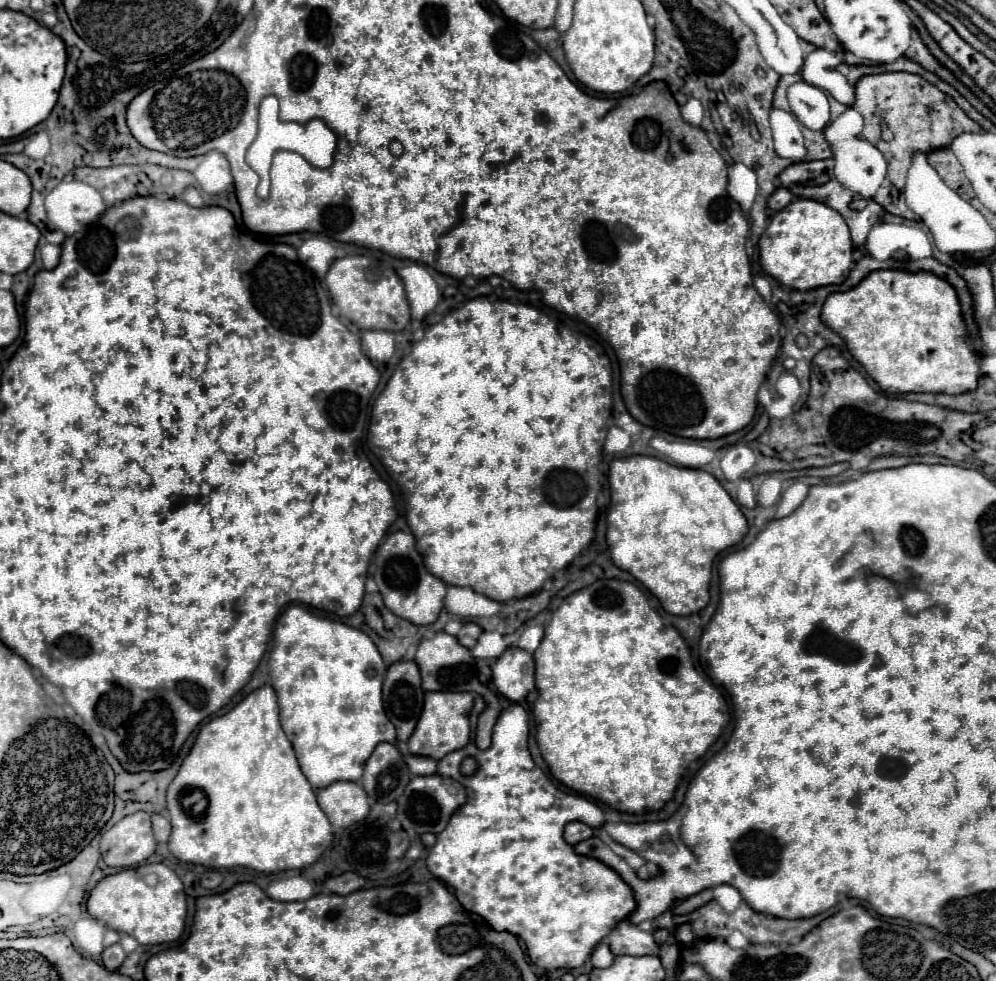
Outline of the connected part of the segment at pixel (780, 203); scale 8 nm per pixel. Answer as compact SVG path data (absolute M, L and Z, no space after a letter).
M778 187L772 195L770 195L770 199L768 199L768 207L772 209L772 211L780 211L782 207L786 207L786 203L790 203L792 201L792 193L786 189L786 187Z

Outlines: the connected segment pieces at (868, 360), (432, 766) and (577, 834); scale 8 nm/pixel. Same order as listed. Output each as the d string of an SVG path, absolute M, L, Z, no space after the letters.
M882 269L882 271L872 271L870 275L866 275L854 289L850 291L844 291L844 293L830 293L828 299L824 301L824 307L822 307L822 321L834 331L838 333L852 357L866 369L866 373L880 385L882 391L886 393L948 393L948 395L960 395L960 393L966 393L966 391L974 391L978 387L978 377L980 377L980 363L978 363L978 357L974 353L974 349L966 343L966 337L968 337L968 329L966 329L966 323L964 323L964 317L962 317L962 307L960 307L960 301L958 301L958 295L954 291L954 287L934 275L932 271L916 271L916 273L910 273L910 271L902 271L902 269Z
M406 755L406 763L412 771L412 775L434 775L436 773L436 761L416 755Z
M572 821L566 825L564 829L564 841L570 843L570 845L576 845L588 837L592 837L592 827L588 827L586 823L580 823L580 821Z

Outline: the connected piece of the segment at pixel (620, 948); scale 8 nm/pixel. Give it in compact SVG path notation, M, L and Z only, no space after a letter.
M630 921L618 923L608 935L608 945L614 955L660 955L660 945L654 941L652 933L640 931Z

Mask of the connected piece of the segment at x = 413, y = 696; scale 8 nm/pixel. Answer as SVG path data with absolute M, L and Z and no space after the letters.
M414 661L392 663L386 671L382 697L386 715L396 727L398 741L408 741L422 713L424 699L418 665Z

